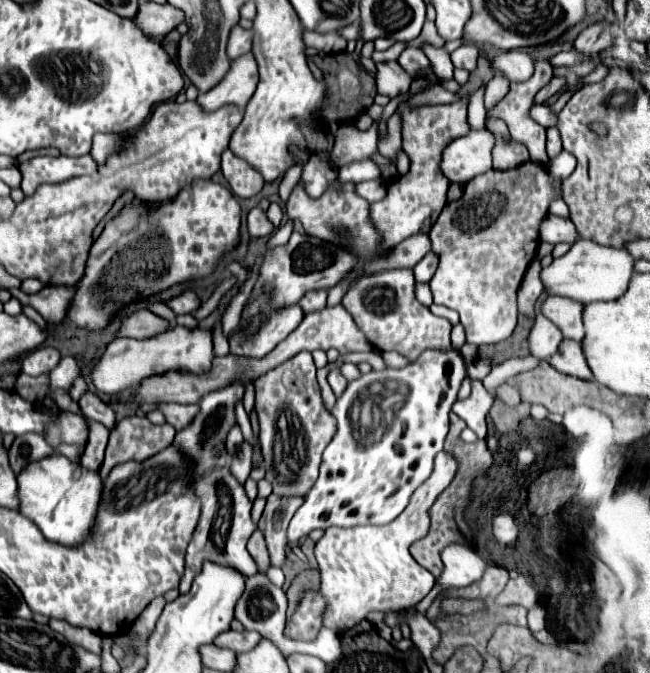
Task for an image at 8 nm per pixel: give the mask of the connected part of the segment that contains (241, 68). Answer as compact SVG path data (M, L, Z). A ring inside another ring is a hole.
M245 53L231 61L231 67L229 67L225 79L221 79L207 93L199 93L197 103L205 111L215 111L227 103L245 107L249 103L249 99L253 97L257 81L259 81L259 77L257 77L255 57L253 57L253 53Z

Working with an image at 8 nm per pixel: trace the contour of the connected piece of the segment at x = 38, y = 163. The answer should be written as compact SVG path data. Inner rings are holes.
M91 155L35 157L25 163L19 163L19 171L23 175L23 193L33 195L43 183L61 183L71 179L73 175L91 175L97 171L97 163L91 159Z

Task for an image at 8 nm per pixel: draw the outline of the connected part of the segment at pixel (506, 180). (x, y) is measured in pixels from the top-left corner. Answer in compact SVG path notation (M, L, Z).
M523 163L515 169L491 169L467 181L463 197L449 203L437 223L431 227L429 237L433 251L439 255L439 267L429 282L433 302L455 309L467 333L467 343L491 345L507 339L517 325L517 289L523 275L535 257L539 245L539 225L549 211L551 199L561 197L561 181L551 183L549 173L539 163Z

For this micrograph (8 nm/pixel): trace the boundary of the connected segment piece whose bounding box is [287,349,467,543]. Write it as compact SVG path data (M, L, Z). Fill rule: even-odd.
M425 349L413 363L403 369L371 371L351 381L333 407L333 415L337 419L337 433L323 451L319 479L305 495L303 505L295 511L289 523L289 543L297 543L311 531L327 529L331 525L385 525L393 521L407 507L413 489L417 489L431 475L433 459L439 451L443 451L443 441L449 431L451 405L455 403L457 391L465 377L465 361L457 349ZM391 379L407 385L409 393L405 405L403 409L399 409L379 443L365 449L357 447L349 425L351 403L357 399L359 391L367 389L371 383L383 383Z

